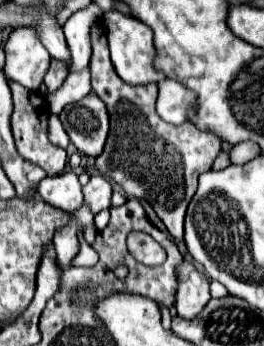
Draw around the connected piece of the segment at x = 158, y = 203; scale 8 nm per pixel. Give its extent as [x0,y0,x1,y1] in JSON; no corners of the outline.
[91,24,221,242]

